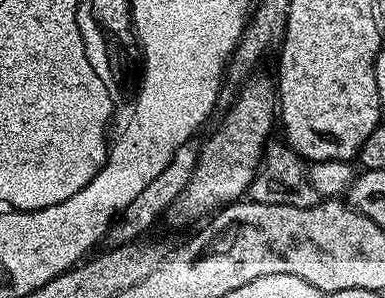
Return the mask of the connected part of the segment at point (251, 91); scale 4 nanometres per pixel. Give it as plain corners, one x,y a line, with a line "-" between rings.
253,76
248,79
240,87
241,90
237,94
237,99
234,100
233,102
233,107
230,108
229,111
226,112
225,114
225,119
222,120
221,124
218,126
217,131
214,132
213,135
210,136
209,140
206,142
205,147
202,145
199,150
199,155
197,158
197,164
195,166
195,172
191,174
191,180
187,180
187,188
183,188
183,192
179,192
179,196
175,200
173,204
171,204
170,208
166,213
164,214
164,221
167,223
168,221
170,222
171,225
173,226
185,226
188,224
188,222
193,222
196,220
196,218
201,218
204,219
206,216
212,215
214,212
218,211
221,209
223,206
229,205
230,202
236,202
238,199
242,197
241,194
250,189
253,185
253,178
255,175
257,175
257,170
259,167
261,167
261,159
264,158
265,156
265,147
269,145
271,141
271,135
269,133
272,132
273,130
273,122
275,126
275,119
278,117
279,114
279,95
275,89
275,82
272,77
269,78
257,78
258,76

